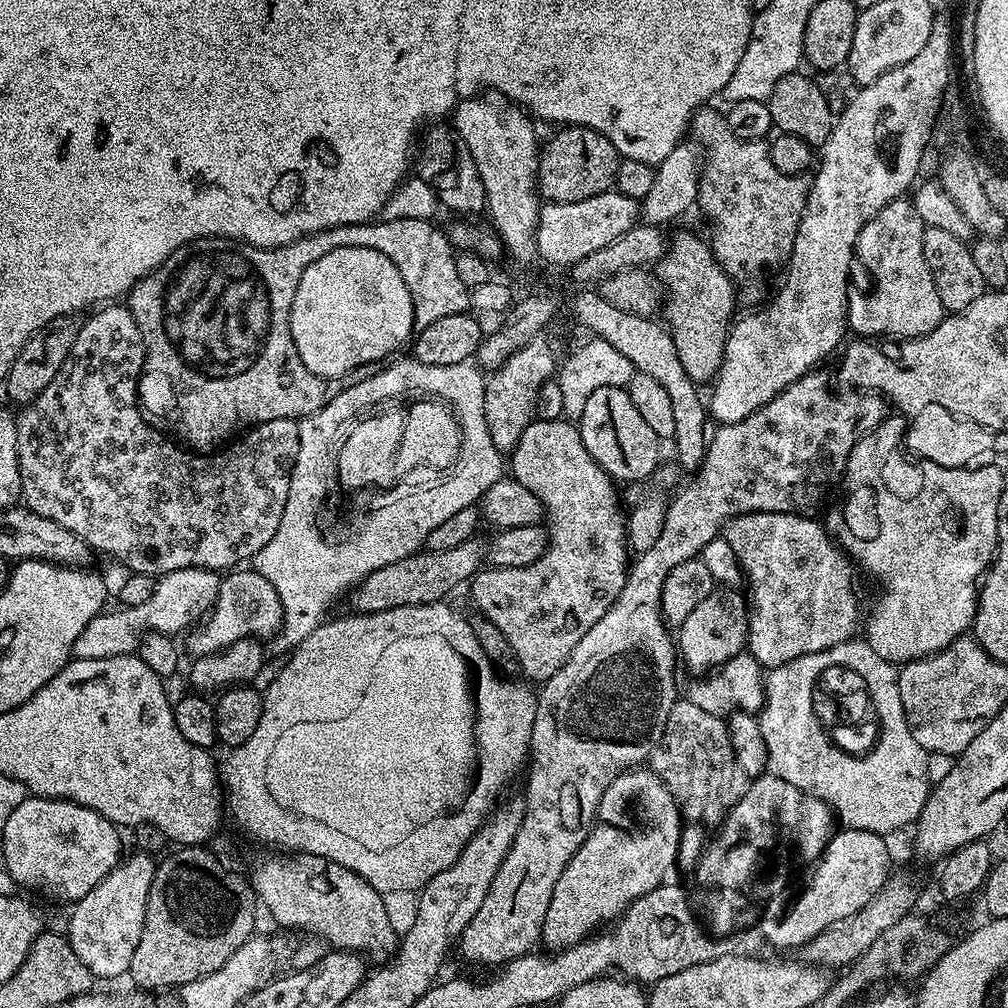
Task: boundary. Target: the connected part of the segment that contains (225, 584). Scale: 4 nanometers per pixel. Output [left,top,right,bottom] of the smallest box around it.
[184,568,284,659]

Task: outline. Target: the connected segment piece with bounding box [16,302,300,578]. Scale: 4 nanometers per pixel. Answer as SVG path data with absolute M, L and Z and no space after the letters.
M112 302L92 314L88 321L85 319L81 323L78 338L74 338L74 346L70 346L70 354L66 362L62 362L62 370L54 374L54 382L50 382L50 386L46 386L46 390L42 390L42 394L38 394L34 402L23 405L16 416L17 458L21 470L20 495L23 503L42 514L42 518L50 518L58 522L58 526L66 526L66 530L85 540L97 553L105 552L106 555L113 556L118 563L125 564L127 571L132 574L159 578L168 572L187 568L232 570L243 565L243 560L251 561L258 554L258 550L262 550L262 546L266 546L266 542L274 538L274 530L278 530L278 522L282 522L282 510L286 510L286 498L290 494L292 468L284 468L284 476L280 476L280 472L272 472L272 444L298 444L299 423L278 418L274 422L257 424L251 430L245 431L231 445L233 448L229 452L189 455L183 447L178 446L175 439L169 438L157 428L152 428L144 420L138 395L140 373L144 371L144 343L132 312L123 303Z

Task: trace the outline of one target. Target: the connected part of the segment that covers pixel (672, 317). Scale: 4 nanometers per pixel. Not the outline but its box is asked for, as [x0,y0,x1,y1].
[654,232,738,382]

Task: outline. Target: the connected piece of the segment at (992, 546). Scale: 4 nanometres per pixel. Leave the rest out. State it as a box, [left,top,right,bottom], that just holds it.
[826,414,1006,666]

